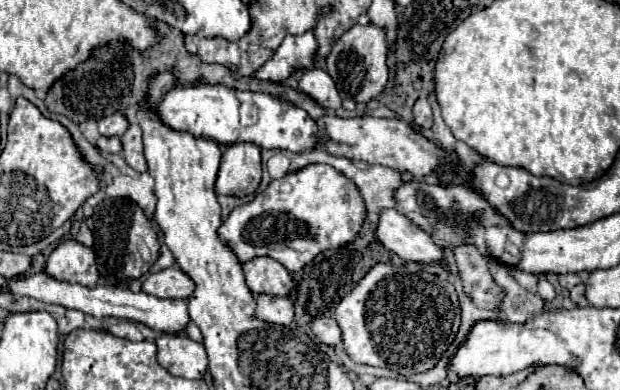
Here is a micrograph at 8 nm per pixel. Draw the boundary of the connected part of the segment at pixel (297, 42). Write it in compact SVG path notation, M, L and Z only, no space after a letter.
M307 30L299 36L287 34L283 42L275 48L273 56L253 72L253 78L267 82L283 82L297 70L307 70L317 58L317 38L313 30Z

